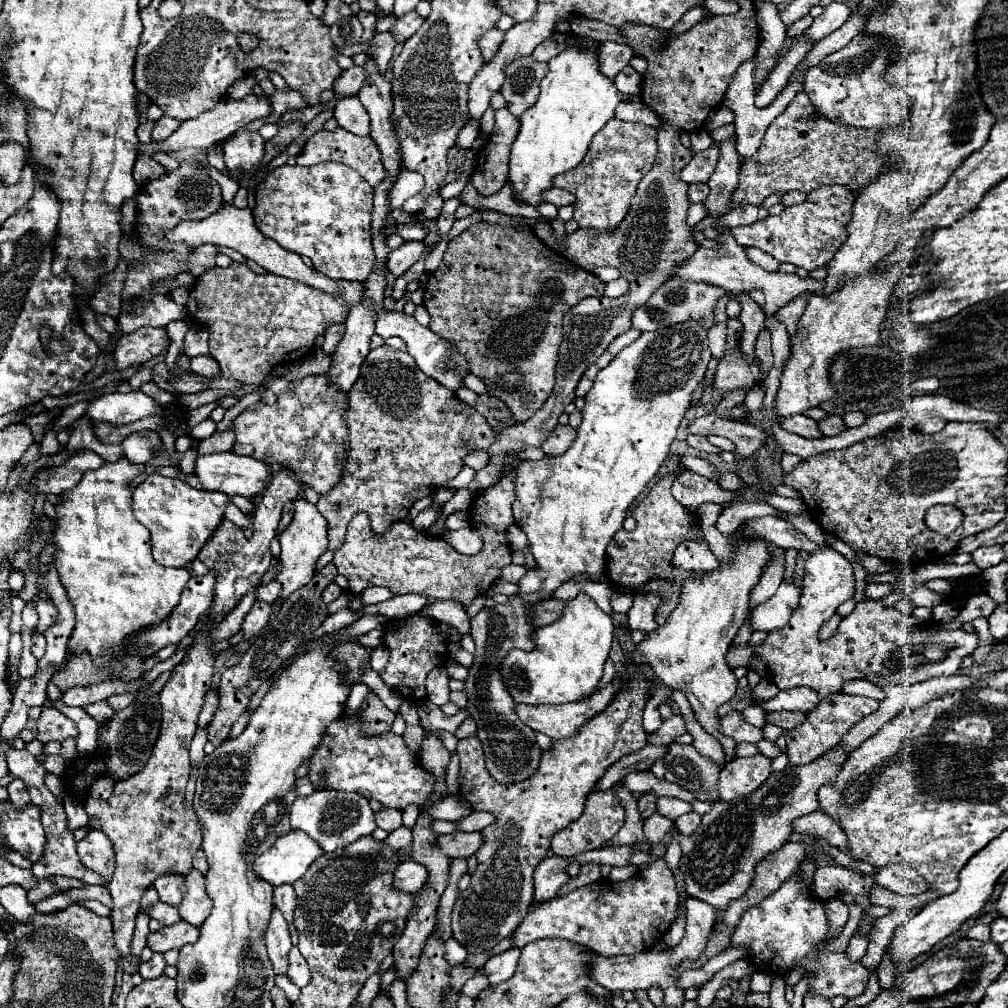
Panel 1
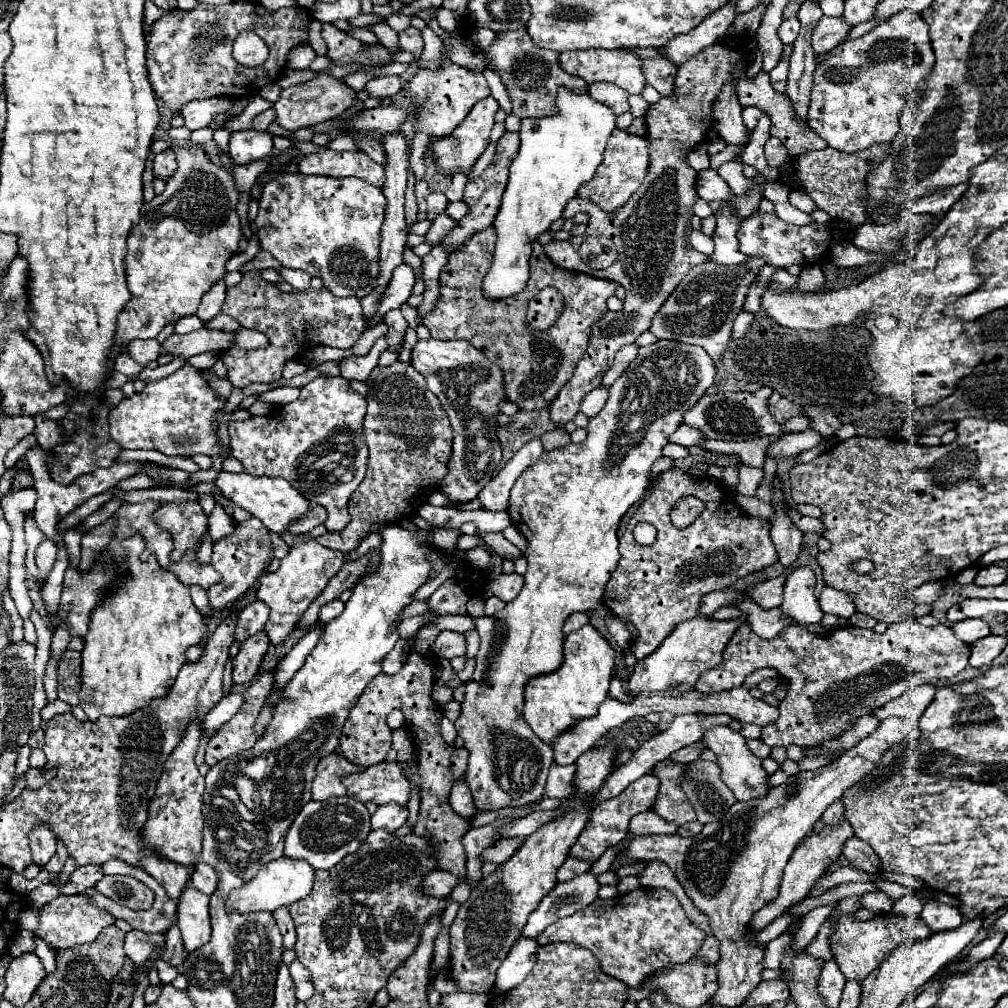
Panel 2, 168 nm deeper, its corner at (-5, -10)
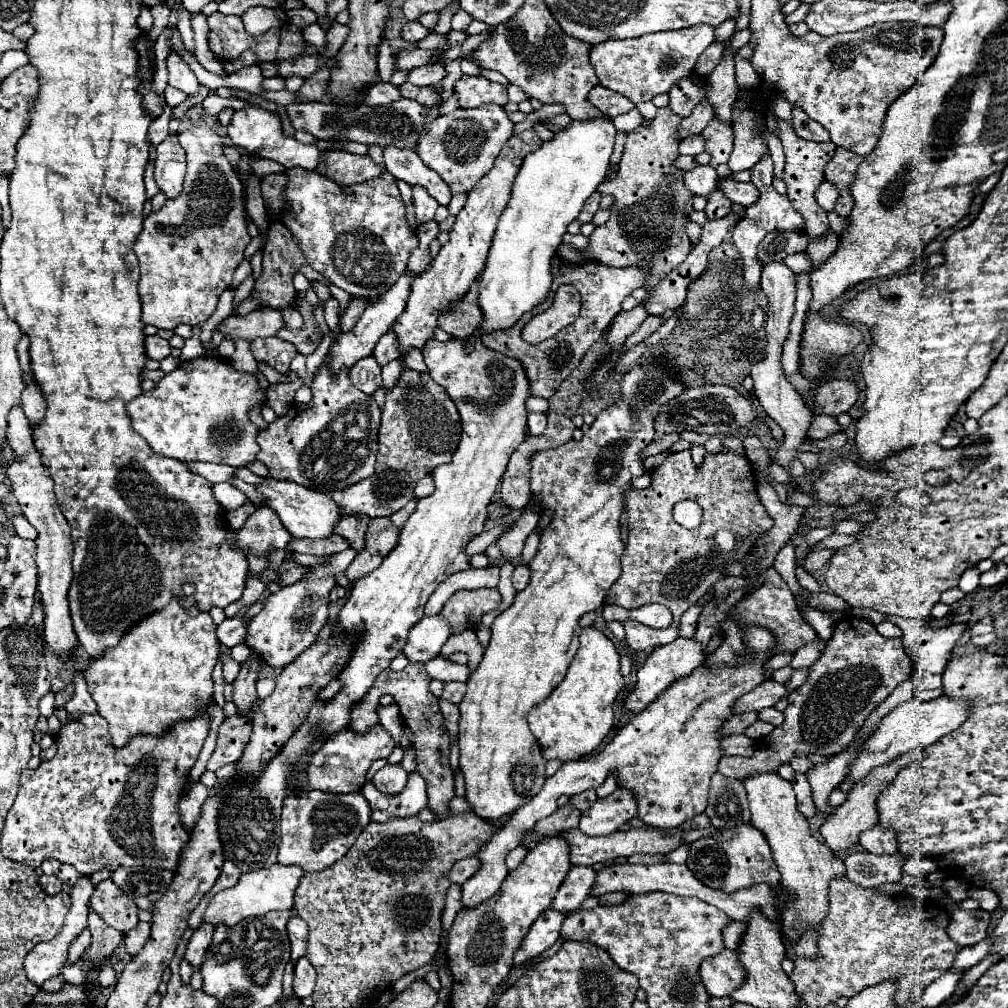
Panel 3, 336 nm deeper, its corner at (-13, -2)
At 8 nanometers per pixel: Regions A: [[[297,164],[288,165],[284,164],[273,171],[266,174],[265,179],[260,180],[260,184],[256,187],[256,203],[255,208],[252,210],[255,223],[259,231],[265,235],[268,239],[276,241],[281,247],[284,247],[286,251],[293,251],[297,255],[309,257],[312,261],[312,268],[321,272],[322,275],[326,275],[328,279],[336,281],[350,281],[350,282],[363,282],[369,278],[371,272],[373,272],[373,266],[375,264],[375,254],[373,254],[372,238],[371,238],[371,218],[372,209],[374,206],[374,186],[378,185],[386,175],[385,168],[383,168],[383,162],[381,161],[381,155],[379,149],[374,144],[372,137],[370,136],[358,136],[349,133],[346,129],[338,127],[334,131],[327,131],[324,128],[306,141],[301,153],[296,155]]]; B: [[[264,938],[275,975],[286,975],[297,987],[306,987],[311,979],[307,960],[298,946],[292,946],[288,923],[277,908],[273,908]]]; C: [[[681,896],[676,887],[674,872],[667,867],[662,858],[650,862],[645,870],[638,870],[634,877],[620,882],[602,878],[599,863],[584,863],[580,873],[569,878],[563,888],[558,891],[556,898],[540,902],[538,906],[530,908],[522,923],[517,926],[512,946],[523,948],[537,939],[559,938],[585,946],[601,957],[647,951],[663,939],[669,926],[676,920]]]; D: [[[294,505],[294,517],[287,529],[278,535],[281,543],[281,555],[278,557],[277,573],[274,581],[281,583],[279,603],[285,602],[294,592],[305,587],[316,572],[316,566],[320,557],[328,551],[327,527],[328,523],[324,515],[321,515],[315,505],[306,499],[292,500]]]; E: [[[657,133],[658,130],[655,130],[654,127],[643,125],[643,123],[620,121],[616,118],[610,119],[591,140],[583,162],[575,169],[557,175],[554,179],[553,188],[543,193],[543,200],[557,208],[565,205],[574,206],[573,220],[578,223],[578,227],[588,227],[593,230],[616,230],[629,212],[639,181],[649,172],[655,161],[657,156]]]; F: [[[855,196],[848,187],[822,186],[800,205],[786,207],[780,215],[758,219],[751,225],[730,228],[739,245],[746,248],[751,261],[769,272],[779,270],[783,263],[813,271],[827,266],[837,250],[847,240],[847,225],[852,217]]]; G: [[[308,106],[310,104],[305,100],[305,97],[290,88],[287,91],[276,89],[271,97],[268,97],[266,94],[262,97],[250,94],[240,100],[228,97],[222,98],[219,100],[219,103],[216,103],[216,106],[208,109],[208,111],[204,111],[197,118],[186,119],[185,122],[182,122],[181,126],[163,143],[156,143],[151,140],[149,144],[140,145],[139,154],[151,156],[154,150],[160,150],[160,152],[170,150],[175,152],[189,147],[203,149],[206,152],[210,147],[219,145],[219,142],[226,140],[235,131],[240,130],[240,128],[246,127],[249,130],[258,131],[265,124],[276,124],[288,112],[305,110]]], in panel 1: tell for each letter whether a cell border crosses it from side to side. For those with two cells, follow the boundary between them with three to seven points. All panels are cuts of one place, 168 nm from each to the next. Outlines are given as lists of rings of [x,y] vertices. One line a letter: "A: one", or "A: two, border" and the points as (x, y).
A: two, border (297, 164), (312, 165), (325, 161), (341, 162), (350, 166), (373, 186)
B: two, border (292, 946), (287, 956), (288, 967), (286, 974)
C: two, border (602, 878), (590, 884), (578, 886), (563, 896), (558, 896)
D: one
E: two, border (554, 186), (556, 185), (559, 188), (568, 190), (575, 198), (574, 205)
F: two, border (746, 248), (751, 246), (759, 248), (781, 263)
G: two, border (270, 97), (271, 112), (264, 118), (252, 120), (245, 126)

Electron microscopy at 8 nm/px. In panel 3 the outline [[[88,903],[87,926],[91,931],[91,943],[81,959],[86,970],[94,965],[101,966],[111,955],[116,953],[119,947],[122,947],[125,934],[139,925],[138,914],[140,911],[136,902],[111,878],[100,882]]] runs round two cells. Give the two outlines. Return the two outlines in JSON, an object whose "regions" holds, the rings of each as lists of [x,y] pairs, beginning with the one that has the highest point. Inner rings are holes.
{"regions":[[[[111,878],[95,888],[95,894],[90,897],[89,908],[98,913],[105,924],[127,934],[139,925],[139,908]]],[[[91,908],[87,916],[87,926],[91,931],[91,943],[81,959],[86,970],[91,966],[101,966],[105,963],[119,947],[122,947],[125,937],[125,933],[106,925],[98,913]]]]}

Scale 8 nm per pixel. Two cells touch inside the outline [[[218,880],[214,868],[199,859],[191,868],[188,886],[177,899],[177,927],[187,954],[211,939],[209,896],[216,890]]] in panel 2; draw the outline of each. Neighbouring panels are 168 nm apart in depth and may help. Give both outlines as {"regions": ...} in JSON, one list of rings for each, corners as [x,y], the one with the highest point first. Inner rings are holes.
{"regions":[[[[199,859],[191,868],[188,885],[202,891],[202,893],[206,893],[206,895],[212,896],[218,886],[218,880],[219,876],[214,868]]],[[[186,886],[177,899],[177,927],[187,954],[210,941],[210,921],[209,895]]]]}

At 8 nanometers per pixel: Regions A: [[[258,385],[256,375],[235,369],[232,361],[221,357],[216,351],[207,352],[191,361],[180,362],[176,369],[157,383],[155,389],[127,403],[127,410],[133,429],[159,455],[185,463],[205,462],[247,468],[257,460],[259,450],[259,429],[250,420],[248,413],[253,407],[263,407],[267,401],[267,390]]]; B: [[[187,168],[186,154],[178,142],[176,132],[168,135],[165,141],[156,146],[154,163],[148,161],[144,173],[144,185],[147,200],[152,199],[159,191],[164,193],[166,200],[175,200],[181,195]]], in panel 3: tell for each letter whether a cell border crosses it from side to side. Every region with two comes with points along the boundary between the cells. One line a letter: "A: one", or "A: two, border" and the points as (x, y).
A: one
B: two, border (153, 163), (153, 178), (159, 190)

